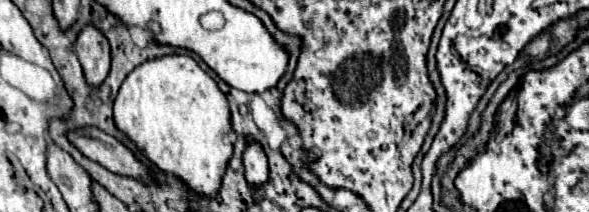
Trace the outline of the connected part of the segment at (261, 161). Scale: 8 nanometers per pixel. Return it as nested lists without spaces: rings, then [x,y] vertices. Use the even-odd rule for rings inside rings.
[[[251,142],[247,146],[243,154],[243,164],[245,164],[245,176],[251,184],[265,184],[265,180],[269,178],[269,168],[267,168],[267,156],[259,142]]]

